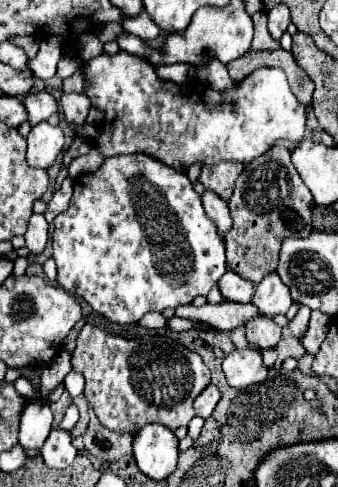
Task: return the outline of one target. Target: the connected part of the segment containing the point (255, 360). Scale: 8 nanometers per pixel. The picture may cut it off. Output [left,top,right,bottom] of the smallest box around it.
[222,348,268,388]

